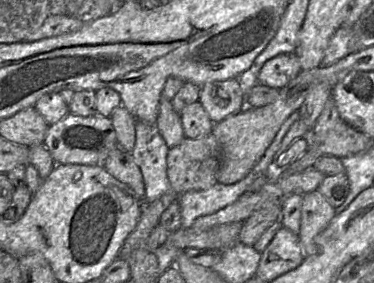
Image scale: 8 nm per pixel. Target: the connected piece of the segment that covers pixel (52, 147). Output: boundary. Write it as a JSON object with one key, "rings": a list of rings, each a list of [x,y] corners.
{"rings":[[[68,113],[61,120],[49,124],[43,145],[56,164],[100,166],[103,166],[110,150],[118,146],[110,117],[98,114],[79,116],[72,113]]]}

